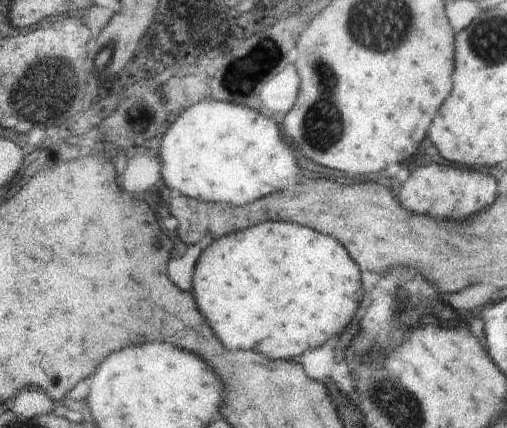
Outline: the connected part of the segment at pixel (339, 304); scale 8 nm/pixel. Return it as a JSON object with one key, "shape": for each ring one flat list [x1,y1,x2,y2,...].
{"shape":[[267,220,255,224,245,233,220,237,201,253,193,293,201,315,209,321,227,349,253,349,267,353,271,359,293,359,305,349,321,347,327,339,339,337,347,323,359,312,355,295,361,289,359,269,341,243,323,233,311,231,295,222]]}

